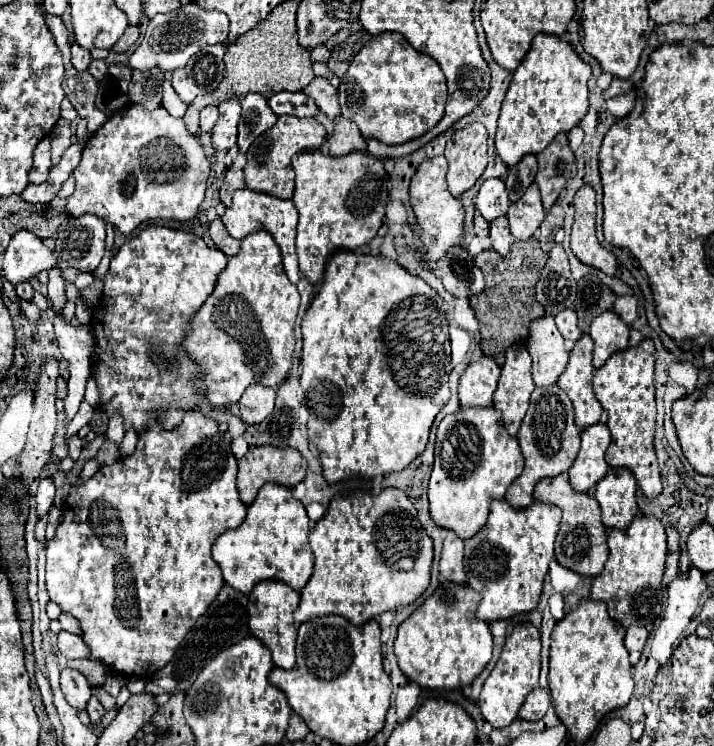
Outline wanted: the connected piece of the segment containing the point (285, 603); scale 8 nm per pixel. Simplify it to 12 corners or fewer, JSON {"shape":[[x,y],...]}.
{"shape":[[264,580],[250,592],[248,626],[292,668],[300,594]]}

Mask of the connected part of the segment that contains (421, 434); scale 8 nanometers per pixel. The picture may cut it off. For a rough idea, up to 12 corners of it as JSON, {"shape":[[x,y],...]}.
{"shape":[[338,250],[302,318],[330,484],[404,470],[450,398],[444,300]]}

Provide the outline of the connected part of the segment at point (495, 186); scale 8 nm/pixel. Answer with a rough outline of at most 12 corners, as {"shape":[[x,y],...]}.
{"shape":[[500,178],[480,186],[480,214],[488,222],[506,216],[510,198]]}

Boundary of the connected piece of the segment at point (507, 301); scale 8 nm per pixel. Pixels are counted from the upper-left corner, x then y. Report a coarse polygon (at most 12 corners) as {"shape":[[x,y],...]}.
{"shape":[[536,238],[474,258],[486,286],[468,298],[480,346],[500,366],[544,314],[534,298],[548,254]]}

